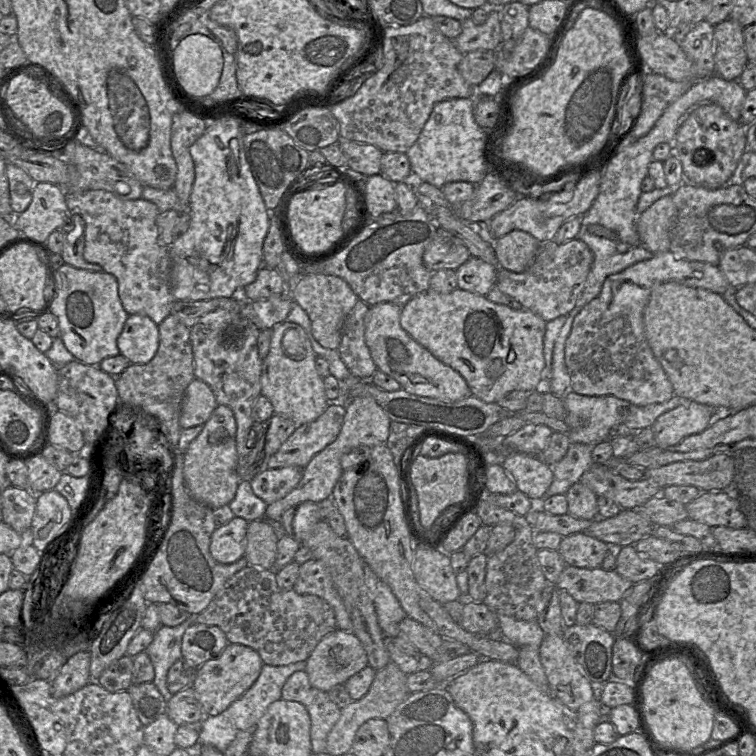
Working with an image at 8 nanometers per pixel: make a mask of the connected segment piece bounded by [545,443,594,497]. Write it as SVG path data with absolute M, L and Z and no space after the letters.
M570 443L565 456L552 465L553 480L545 497L566 494L568 489L580 480L580 477L593 464L592 450L594 445Z

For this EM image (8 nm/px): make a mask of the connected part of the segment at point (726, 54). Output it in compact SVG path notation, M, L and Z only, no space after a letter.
M731 18L714 26L715 74L723 79L738 80L748 62L744 28Z

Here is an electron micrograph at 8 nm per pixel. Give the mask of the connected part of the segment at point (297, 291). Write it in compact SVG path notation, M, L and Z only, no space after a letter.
M301 270L300 280L289 287L286 293L309 316L312 334L317 342L324 348L338 349L344 320L359 300L349 284L338 276L324 273L303 273Z

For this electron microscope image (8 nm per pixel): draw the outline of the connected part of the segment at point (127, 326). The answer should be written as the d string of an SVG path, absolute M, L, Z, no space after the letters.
M129 315L117 338L119 353L126 357L130 364L147 364L155 356L159 346L159 328L148 316Z

